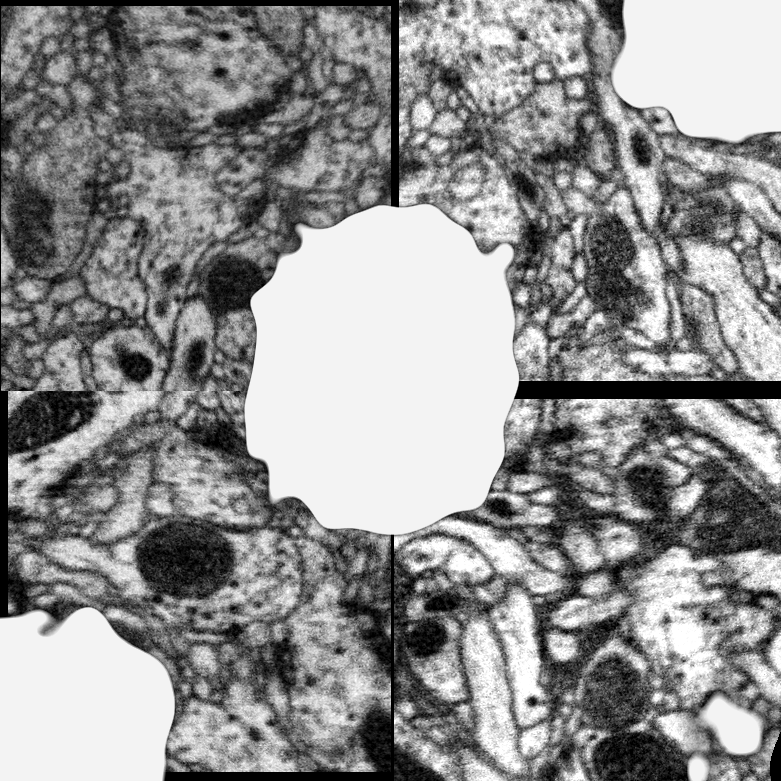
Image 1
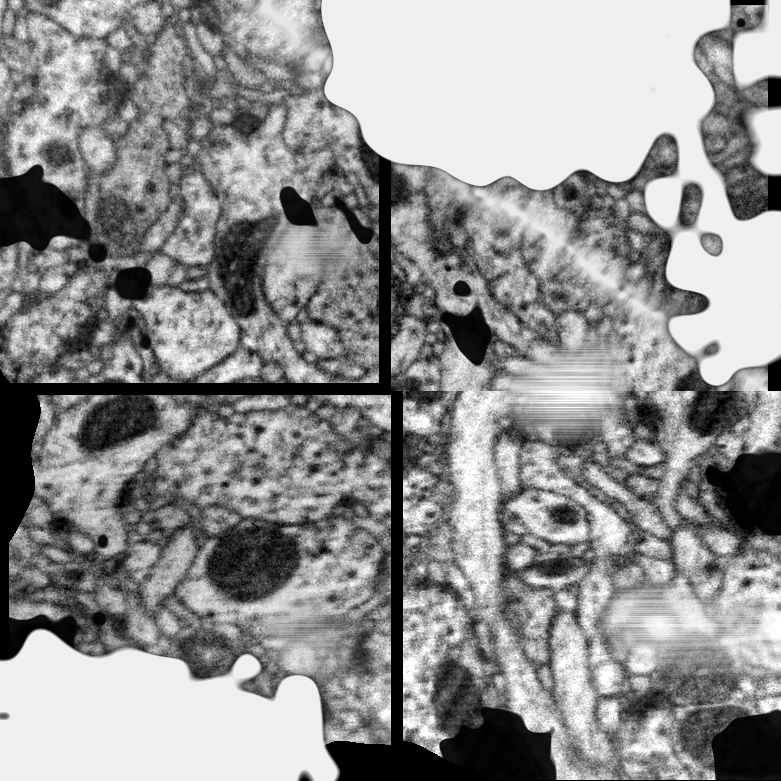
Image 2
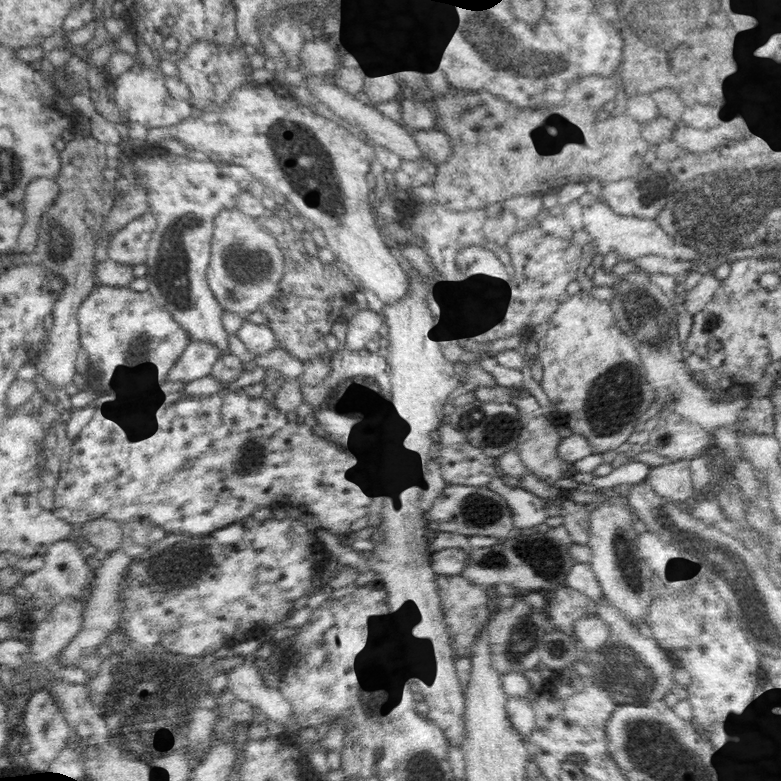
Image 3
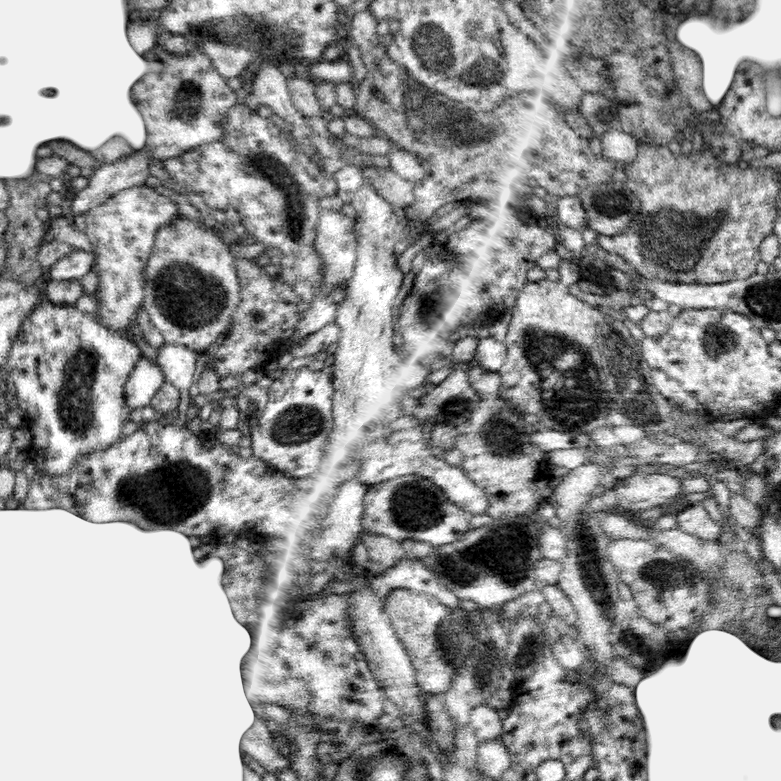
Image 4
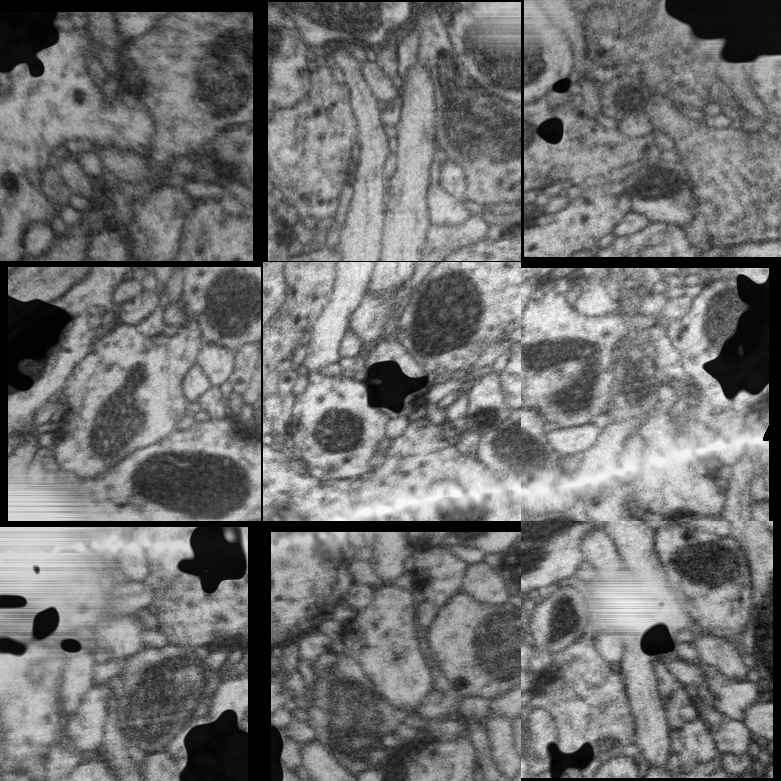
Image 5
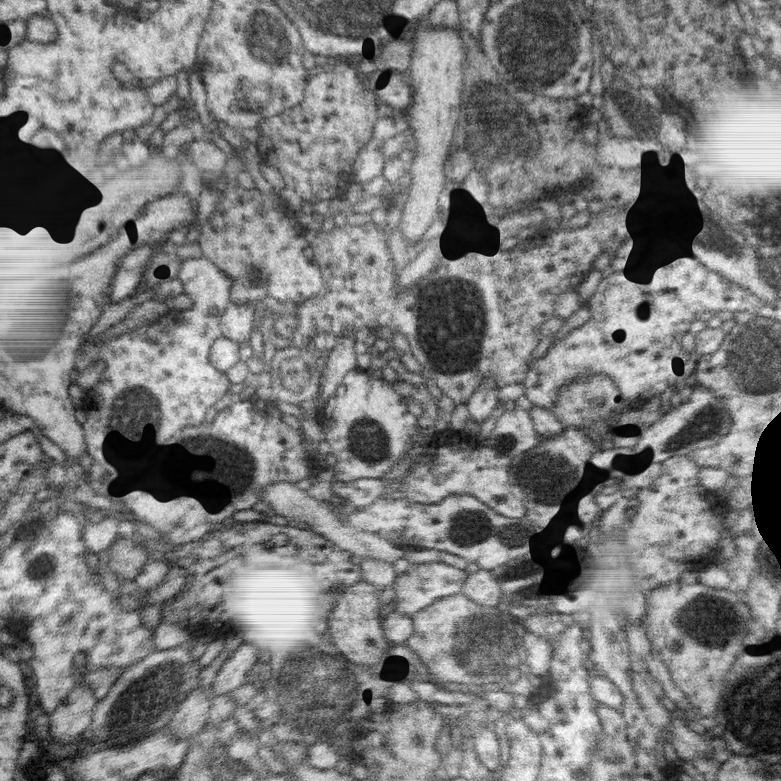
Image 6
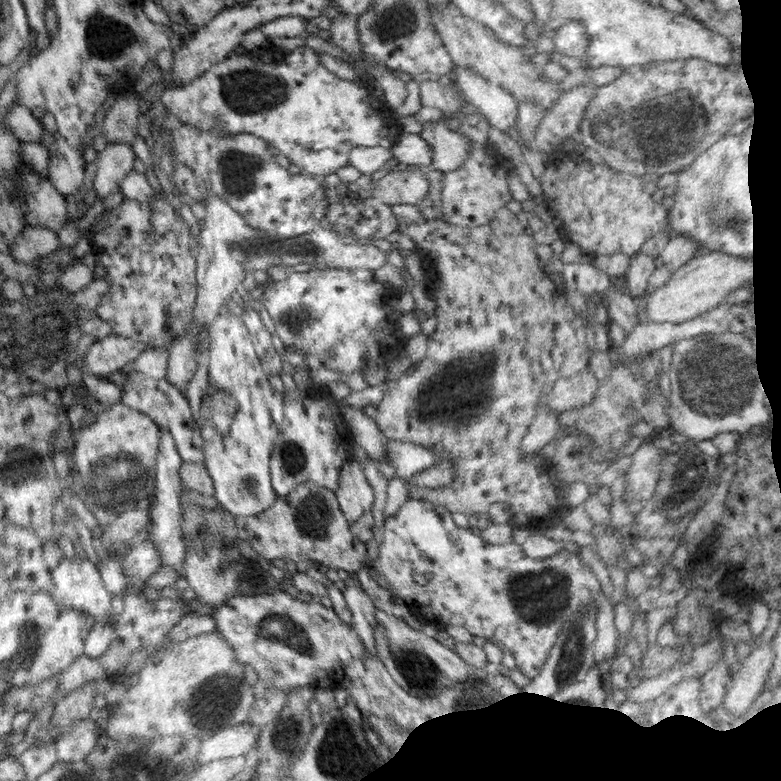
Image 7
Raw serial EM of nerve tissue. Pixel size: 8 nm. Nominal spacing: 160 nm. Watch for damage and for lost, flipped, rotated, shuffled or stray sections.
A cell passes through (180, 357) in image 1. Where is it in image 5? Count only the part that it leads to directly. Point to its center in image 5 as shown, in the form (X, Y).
(238, 284)

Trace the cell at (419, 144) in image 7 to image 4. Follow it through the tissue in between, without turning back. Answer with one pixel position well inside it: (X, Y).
(177, 363)

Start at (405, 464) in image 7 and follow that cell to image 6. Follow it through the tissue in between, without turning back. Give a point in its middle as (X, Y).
(484, 401)

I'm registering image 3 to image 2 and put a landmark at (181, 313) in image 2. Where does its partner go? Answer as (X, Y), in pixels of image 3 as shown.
(121, 324)

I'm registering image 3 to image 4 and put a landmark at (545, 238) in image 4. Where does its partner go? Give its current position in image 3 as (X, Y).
(586, 241)

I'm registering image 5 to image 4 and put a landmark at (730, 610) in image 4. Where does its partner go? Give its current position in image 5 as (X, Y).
(765, 600)

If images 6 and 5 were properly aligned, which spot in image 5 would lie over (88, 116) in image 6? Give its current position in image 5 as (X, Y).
(17, 140)

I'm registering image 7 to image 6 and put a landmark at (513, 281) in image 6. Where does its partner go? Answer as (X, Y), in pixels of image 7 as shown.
(496, 464)

